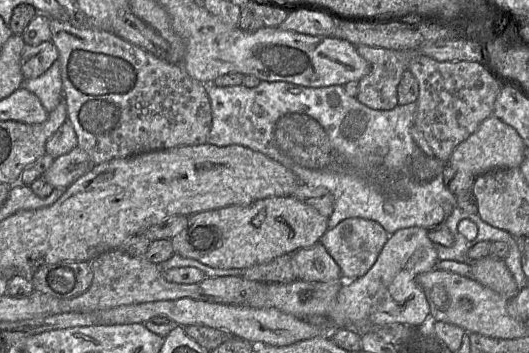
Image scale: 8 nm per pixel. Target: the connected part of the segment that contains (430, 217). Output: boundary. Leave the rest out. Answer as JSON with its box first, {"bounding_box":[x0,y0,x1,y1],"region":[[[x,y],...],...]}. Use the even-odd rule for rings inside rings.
{"bounding_box":[207,81,513,265],"region":[[[261,81],[257,87],[244,85],[219,87],[207,86],[212,109],[212,125],[207,143],[224,147],[241,145],[260,152],[291,170],[308,186],[324,187],[334,198],[334,210],[329,217],[328,229],[336,227],[349,218],[362,218],[379,223],[390,235],[409,227],[429,229],[446,226],[454,237],[453,245],[444,247],[435,244],[439,261],[453,260],[471,265],[468,251],[478,242],[506,242],[513,236],[508,232],[485,223],[478,214],[469,214],[458,207],[457,196],[444,184],[443,175],[421,183],[413,179],[410,171],[411,159],[422,153],[411,136],[411,127],[417,103],[398,105],[392,110],[375,110],[349,96],[343,85],[327,87],[305,87],[284,81]],[[462,220],[470,220],[477,227],[476,238],[467,240],[458,231]]]}

